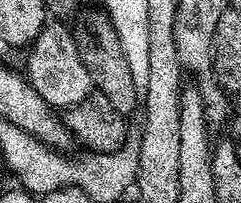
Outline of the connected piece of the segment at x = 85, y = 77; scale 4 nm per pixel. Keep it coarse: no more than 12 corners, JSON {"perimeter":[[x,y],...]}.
{"perimeter":[[46,23],[24,75],[51,109],[88,98],[74,33]]}

